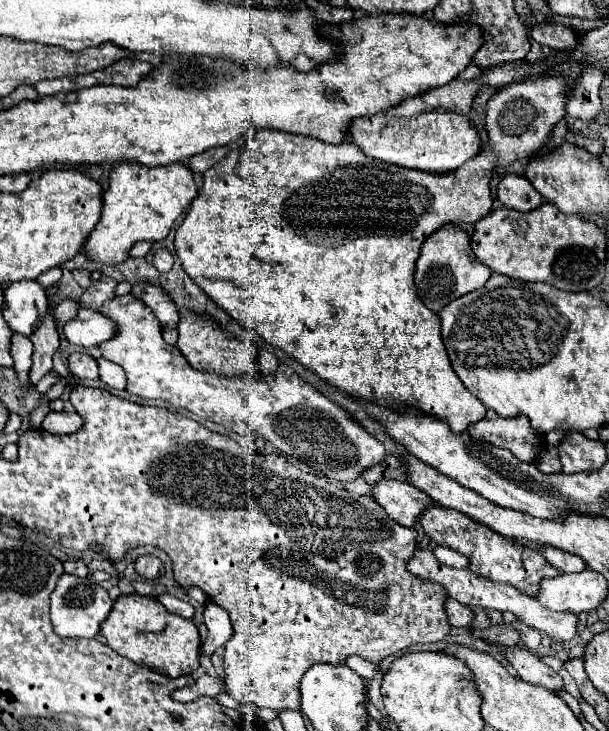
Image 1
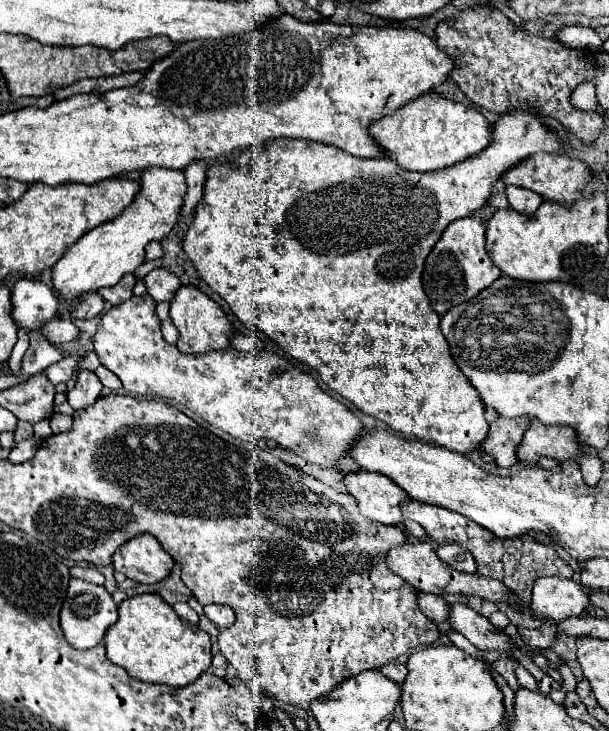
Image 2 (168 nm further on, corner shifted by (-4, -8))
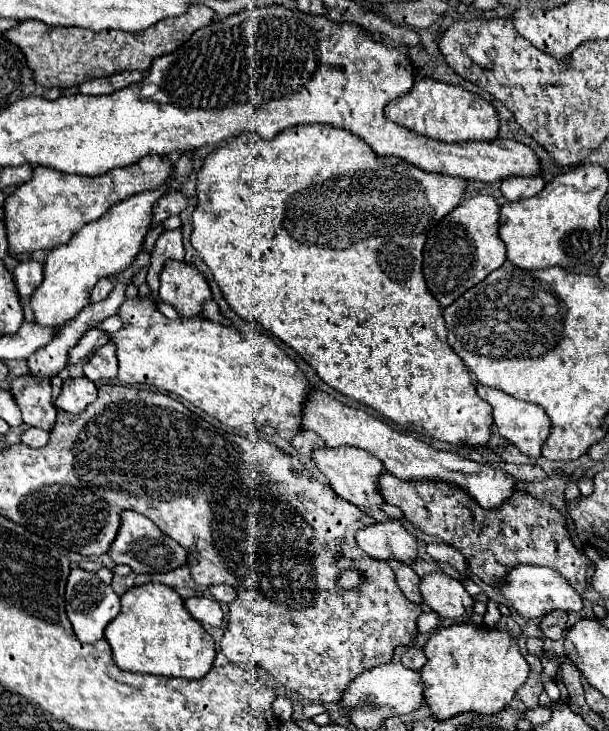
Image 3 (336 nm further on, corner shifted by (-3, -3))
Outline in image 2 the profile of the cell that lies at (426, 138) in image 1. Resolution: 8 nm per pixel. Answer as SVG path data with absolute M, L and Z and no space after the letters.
M429 91L427 95L421 95L419 99L415 99L413 103L405 103L391 115L385 115L383 119L375 121L369 127L369 133L387 149L387 157L397 161L401 167L405 167L409 171L435 171L435 169L451 167L451 165L465 161L465 159L477 155L479 151L483 151L491 143L493 127L487 121L487 117L483 117L475 107L465 107L463 103L451 101L435 91Z

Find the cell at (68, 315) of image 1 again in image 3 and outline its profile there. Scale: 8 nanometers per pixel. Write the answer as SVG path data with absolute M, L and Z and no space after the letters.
M102 278L102 282L98 282L96 286L94 286L94 290L92 290L92 296L90 296L90 302L92 304L96 304L96 302L100 302L100 300L104 300L104 298L108 298L108 294L112 292L112 288L114 288L114 282L110 280L110 278Z

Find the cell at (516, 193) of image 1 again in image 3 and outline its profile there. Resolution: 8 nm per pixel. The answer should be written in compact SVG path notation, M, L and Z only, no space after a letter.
M512 176L512 178L506 178L502 180L502 196L506 200L524 200L524 198L532 198L536 196L540 190L544 188L544 178L542 176L534 176L534 178L518 178L518 176Z

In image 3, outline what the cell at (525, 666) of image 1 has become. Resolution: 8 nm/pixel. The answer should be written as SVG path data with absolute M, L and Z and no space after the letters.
M438 572L424 576L420 582L420 592L424 602L442 618L450 618L454 622L468 622L474 614L474 598L458 580L446 574Z

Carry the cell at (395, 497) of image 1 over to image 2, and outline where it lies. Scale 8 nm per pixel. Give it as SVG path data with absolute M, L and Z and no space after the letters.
M359 469L343 475L343 481L349 493L355 497L361 515L385 525L401 525L403 515L399 511L399 503L407 501L409 497L391 479Z

